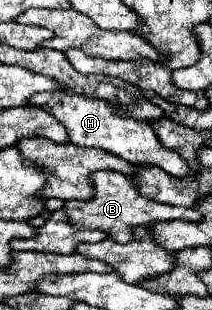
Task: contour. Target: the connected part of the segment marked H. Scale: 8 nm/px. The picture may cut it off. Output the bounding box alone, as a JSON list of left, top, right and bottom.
[30,90,196,178]

